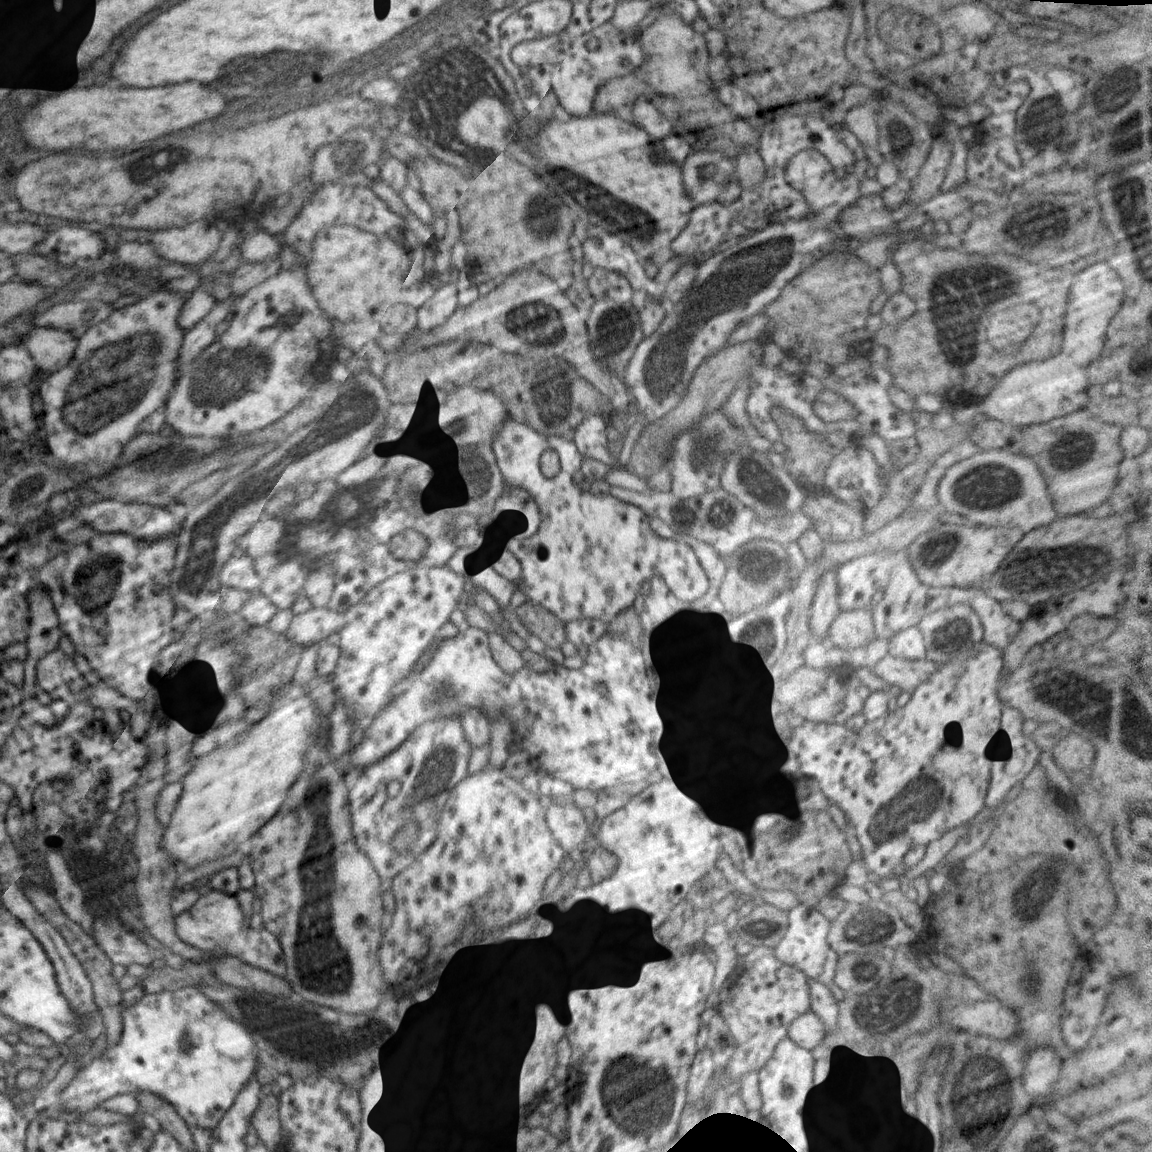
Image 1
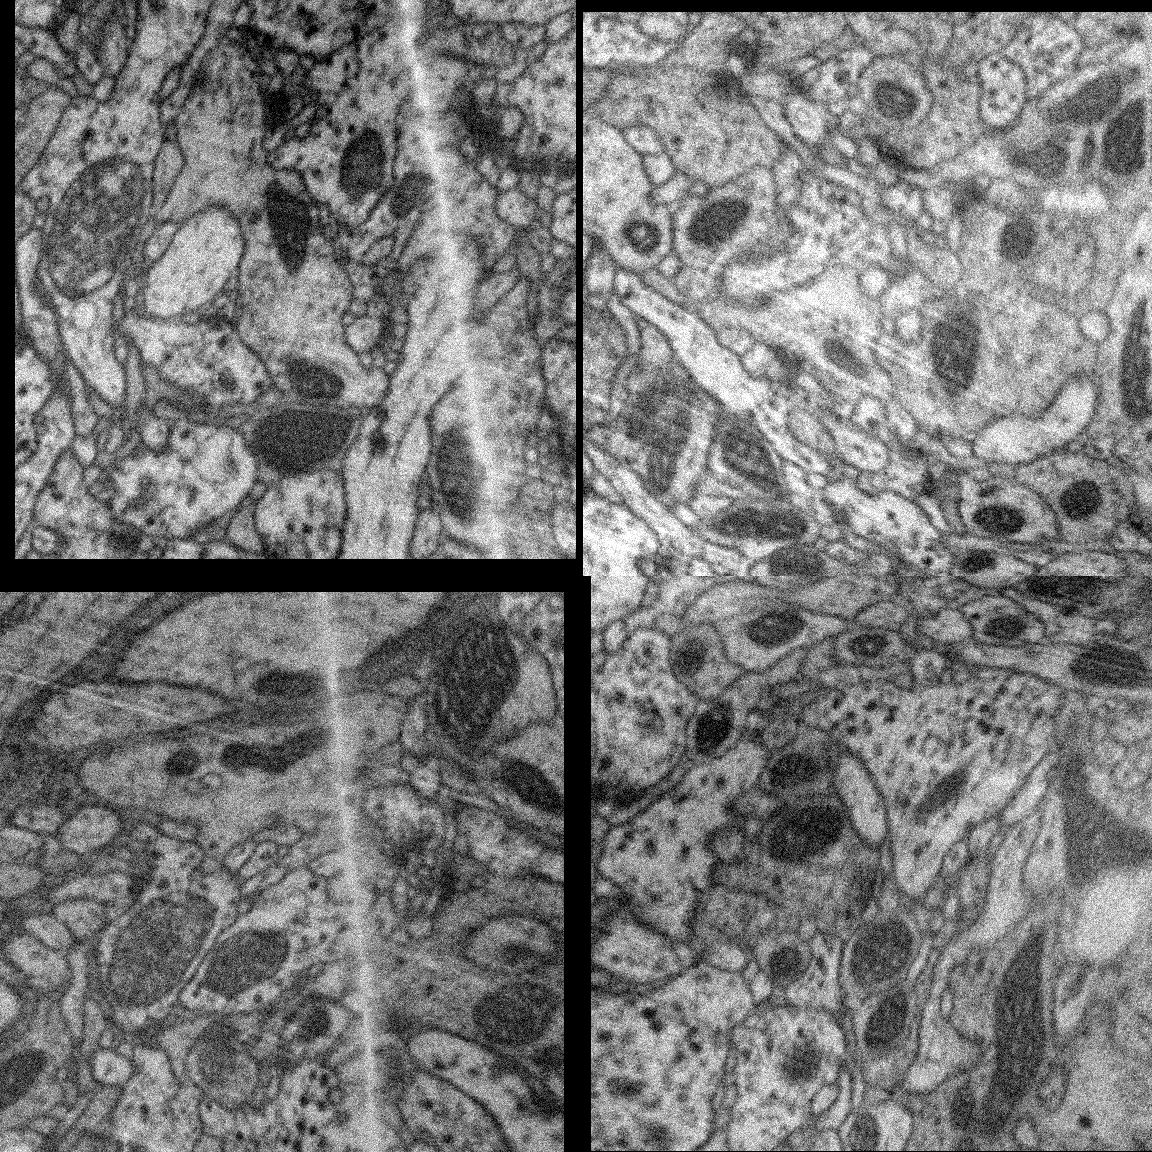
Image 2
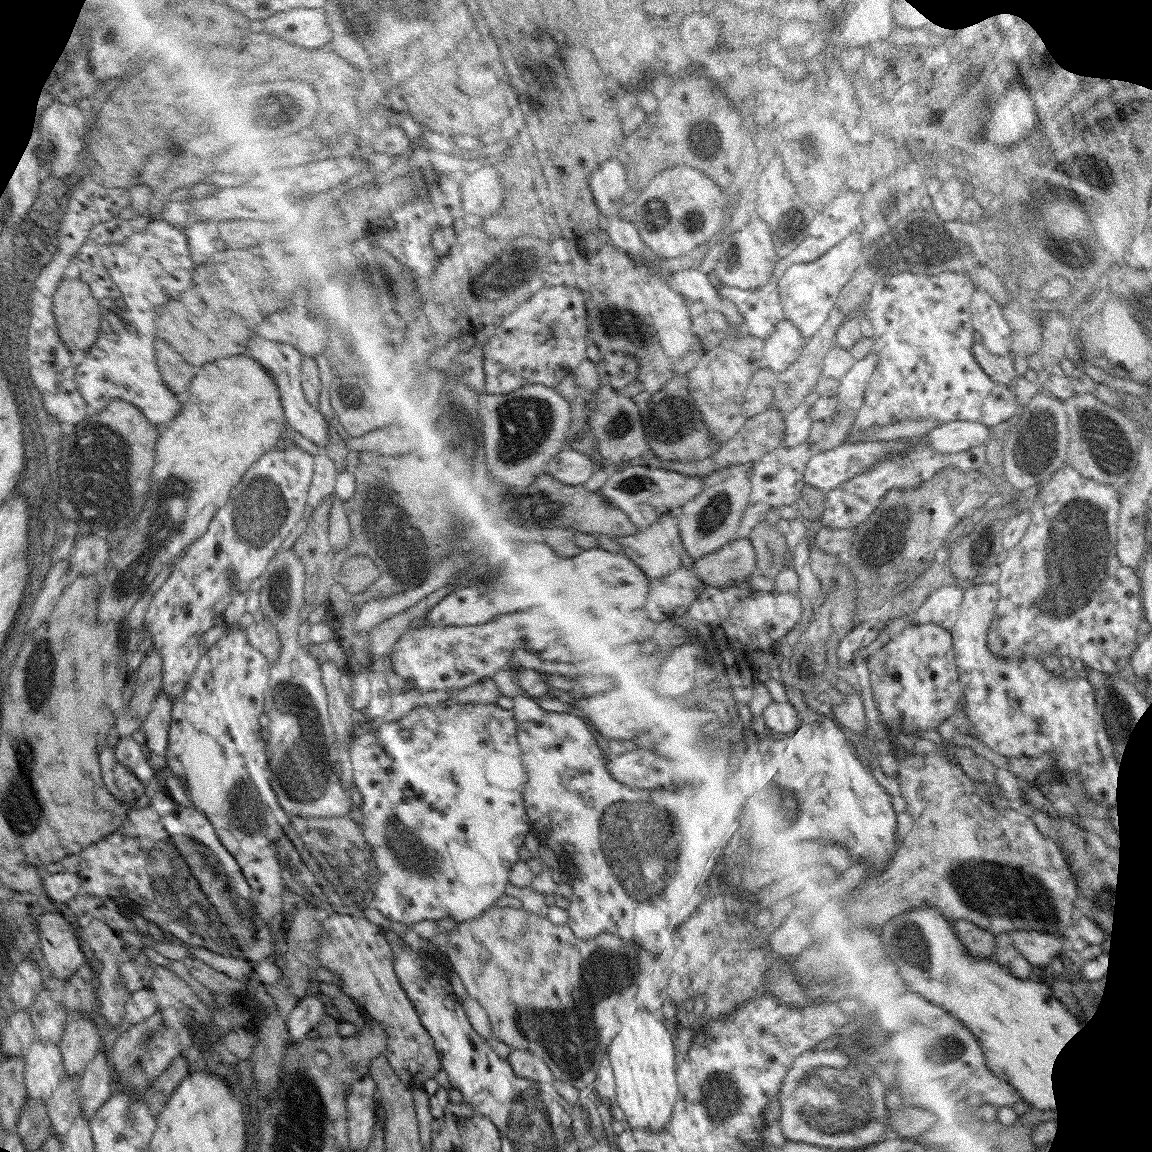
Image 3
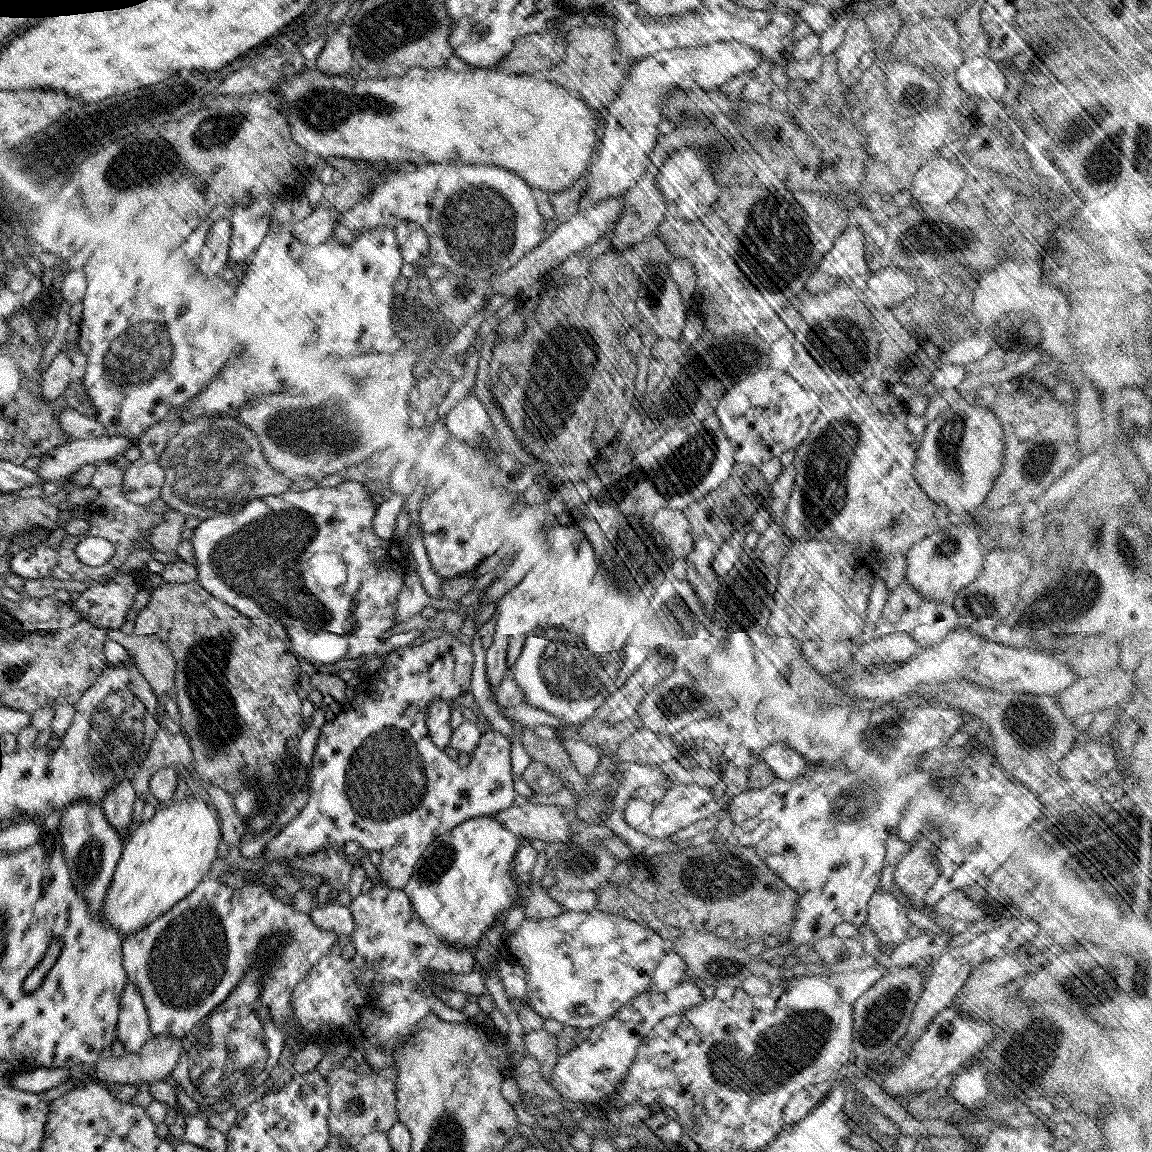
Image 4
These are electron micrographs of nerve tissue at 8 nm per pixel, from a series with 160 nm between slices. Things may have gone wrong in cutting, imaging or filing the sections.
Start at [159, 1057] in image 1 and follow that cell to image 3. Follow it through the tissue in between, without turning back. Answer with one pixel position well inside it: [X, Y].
[830, 1104]

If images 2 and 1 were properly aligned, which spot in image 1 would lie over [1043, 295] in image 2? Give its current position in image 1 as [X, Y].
[1049, 266]

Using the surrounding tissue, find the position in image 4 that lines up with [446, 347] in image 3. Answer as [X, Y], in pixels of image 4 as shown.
[733, 334]

